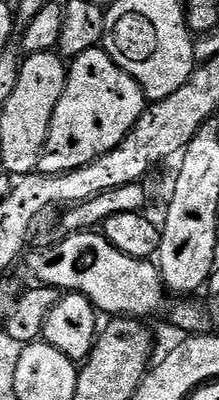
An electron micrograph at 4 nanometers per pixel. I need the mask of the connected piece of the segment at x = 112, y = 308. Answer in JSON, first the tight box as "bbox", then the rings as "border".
{"bbox":[29,231,170,318],"border":[[[100,231],[73,232],[50,248],[41,248],[29,256],[29,272],[34,281],[46,288],[55,288],[62,293],[83,294],[97,309],[109,318],[149,318],[169,308],[170,297],[161,271],[152,259],[140,260],[115,250]]]}

